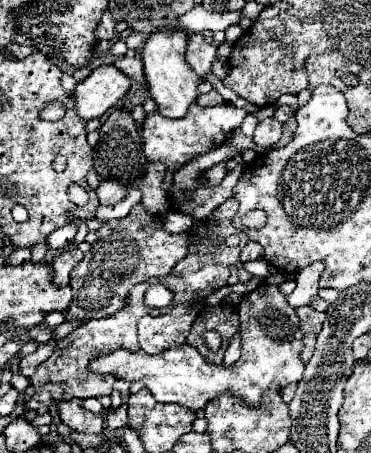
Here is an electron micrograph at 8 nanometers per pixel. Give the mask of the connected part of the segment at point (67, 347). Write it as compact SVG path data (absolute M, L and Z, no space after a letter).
M144 281L140 285L136 285L128 297L128 303L122 311L118 311L112 317L106 319L90 319L84 325L80 325L78 329L74 329L72 333L68 333L62 341L58 341L54 353L36 369L36 373L30 377L30 383L36 387L36 395L26 401L26 405L30 409L38 409L38 405L50 405L56 401L70 401L74 397L78 399L86 399L86 397L98 397L98 395L110 395L112 393L112 385L114 385L114 377L112 375L92 375L88 371L88 363L100 355L102 351L114 351L116 347L124 347L124 349L132 349L138 351L138 343L136 343L136 321L142 315L158 315L162 311L158 309L150 309L144 305L144 295L150 287L150 281Z

